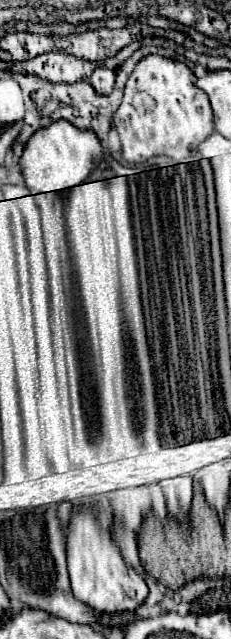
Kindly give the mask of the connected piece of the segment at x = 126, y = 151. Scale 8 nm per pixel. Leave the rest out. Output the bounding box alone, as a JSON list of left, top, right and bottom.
[112,55,212,165]

